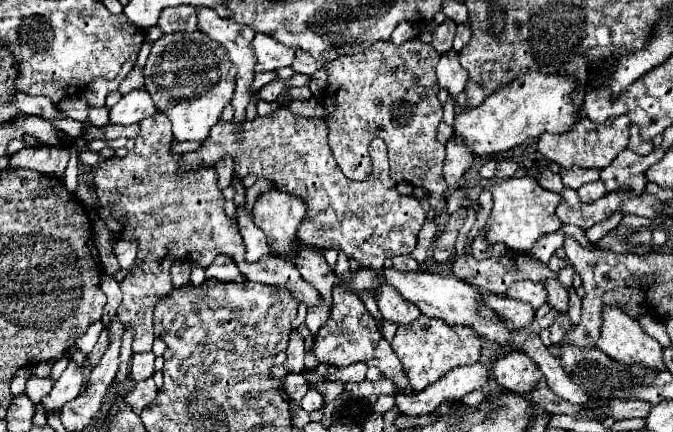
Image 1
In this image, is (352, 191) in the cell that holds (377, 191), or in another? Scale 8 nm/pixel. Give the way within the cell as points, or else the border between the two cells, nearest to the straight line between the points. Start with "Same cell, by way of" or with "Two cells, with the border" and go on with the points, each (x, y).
Same cell, by way of (364, 187)

